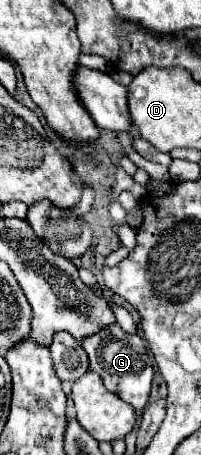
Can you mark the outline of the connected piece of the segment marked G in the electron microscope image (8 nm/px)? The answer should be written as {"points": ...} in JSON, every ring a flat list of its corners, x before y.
{"points":[[118,325,106,327,106,331,100,331,94,337,84,339,84,351,90,357,90,369,98,373,104,381,104,387,130,403,136,411,136,415,142,415,144,405,148,403,150,397,150,387,152,387,152,361,148,355,148,349,140,337,130,337,126,335]]}

